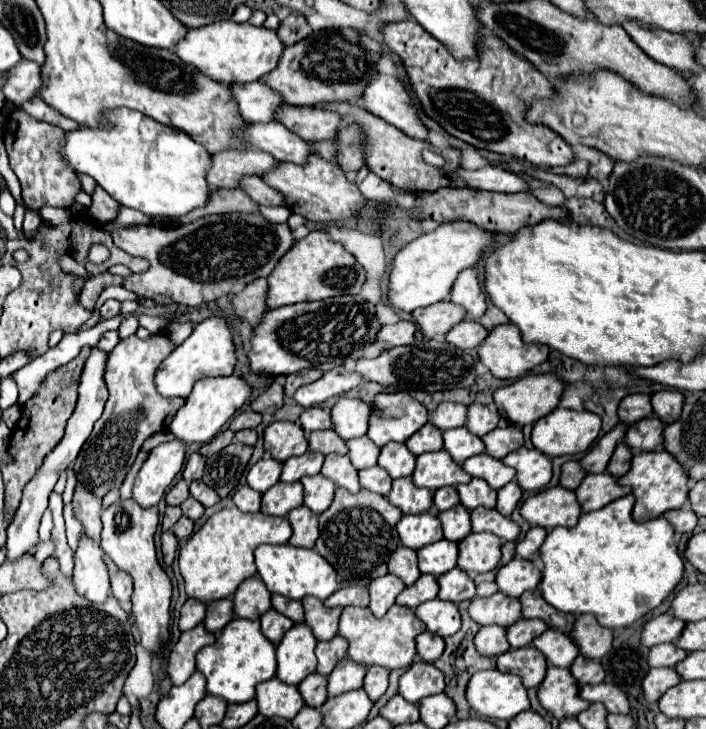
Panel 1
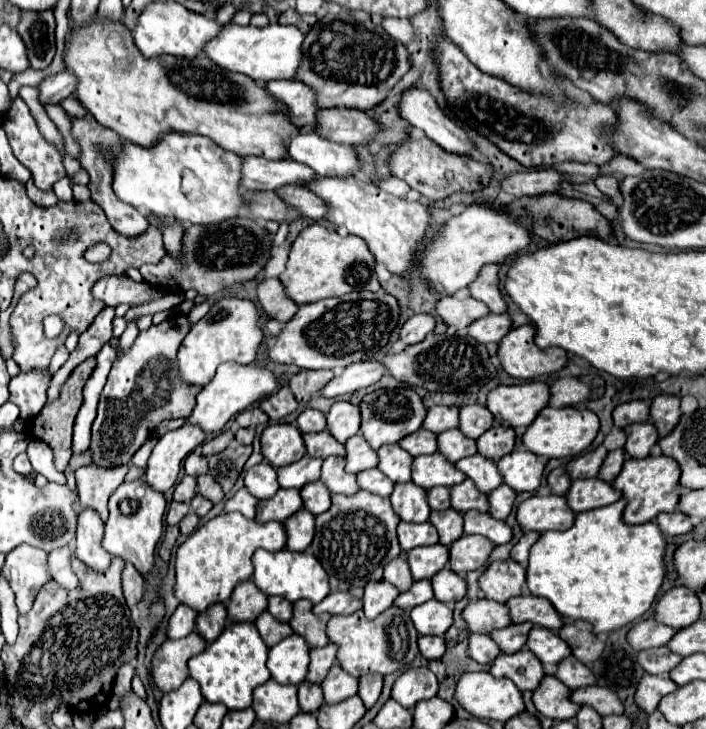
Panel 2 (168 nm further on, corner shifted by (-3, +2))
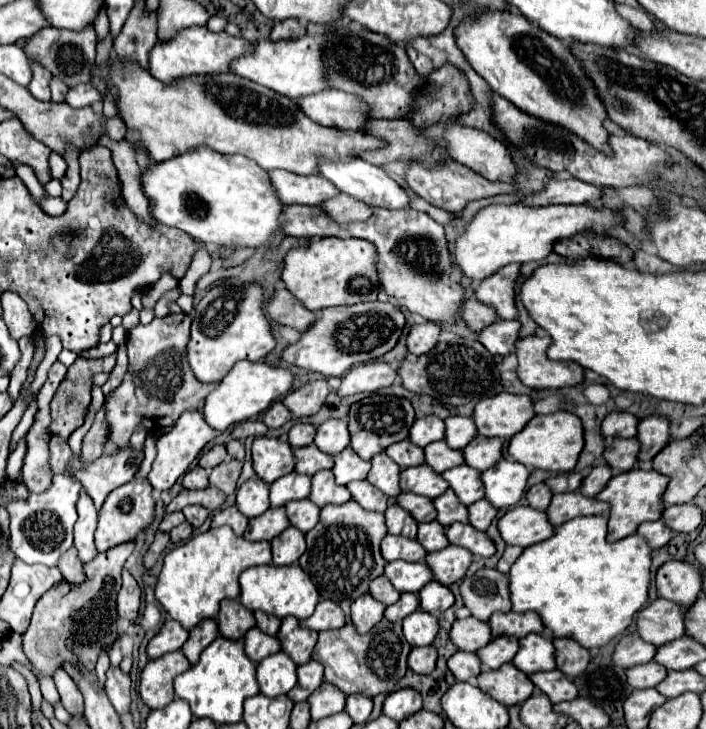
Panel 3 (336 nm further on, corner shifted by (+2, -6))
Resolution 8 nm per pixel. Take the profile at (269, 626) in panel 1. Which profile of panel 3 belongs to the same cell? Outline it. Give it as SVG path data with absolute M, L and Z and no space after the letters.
M258 628L248 630L248 634L244 636L244 646L246 646L246 654L252 662L260 662L270 654L280 652L280 640L276 636L268 636L264 632L260 632Z

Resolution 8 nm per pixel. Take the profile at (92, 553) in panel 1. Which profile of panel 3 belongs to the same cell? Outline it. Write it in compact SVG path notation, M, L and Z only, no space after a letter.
M80 492L78 500L78 520L74 526L74 546L78 550L78 558L86 564L96 558L98 550L94 546L94 532L96 532L96 522L98 522L98 512L92 506L92 498Z

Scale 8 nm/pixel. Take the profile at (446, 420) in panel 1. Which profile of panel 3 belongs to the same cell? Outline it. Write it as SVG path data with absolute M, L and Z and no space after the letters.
M424 416L418 418L410 430L410 440L416 446L428 446L430 442L436 440L444 440L444 432L446 432L446 424L442 418L438 416Z

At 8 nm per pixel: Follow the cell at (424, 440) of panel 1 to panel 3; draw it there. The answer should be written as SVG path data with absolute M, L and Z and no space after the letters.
M410 440L398 442L388 446L386 454L400 466L400 468L410 468L410 466L420 466L424 464L424 450Z

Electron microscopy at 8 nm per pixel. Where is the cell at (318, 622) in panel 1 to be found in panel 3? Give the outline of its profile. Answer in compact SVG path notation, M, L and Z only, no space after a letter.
M286 616L282 620L278 640L282 642L282 650L296 662L296 664L306 664L312 658L312 650L318 640L318 632L302 628L298 618Z

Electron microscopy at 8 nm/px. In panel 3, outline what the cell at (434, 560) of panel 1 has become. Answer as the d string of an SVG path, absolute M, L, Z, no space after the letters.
M394 560L386 566L384 574L390 578L390 582L396 586L400 592L418 592L422 586L426 586L434 574L428 568L426 562L404 562L404 560Z

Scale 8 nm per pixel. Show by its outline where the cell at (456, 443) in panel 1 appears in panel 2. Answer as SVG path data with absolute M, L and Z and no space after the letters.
M453 428L453 430L447 430L447 432L441 432L437 436L437 448L439 452L449 460L449 462L457 462L465 456L471 456L471 454L477 454L477 444L475 440L469 440L461 434L461 430Z

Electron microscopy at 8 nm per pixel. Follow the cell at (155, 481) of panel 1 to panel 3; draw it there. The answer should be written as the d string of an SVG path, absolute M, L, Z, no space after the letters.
M184 412L178 418L176 426L168 434L160 436L158 442L156 442L156 460L154 460L152 470L148 474L148 482L152 484L152 488L160 490L160 492L170 490L174 486L174 482L188 470L192 460L200 454L200 450L216 436L218 436L216 430L206 426L206 422L202 418L202 412Z

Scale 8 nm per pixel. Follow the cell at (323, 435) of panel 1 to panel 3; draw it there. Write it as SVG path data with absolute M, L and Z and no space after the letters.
M314 444L296 448L294 456L296 456L296 472L300 472L300 474L314 476L318 470L324 470L324 468L330 470L334 466L334 458L320 452Z

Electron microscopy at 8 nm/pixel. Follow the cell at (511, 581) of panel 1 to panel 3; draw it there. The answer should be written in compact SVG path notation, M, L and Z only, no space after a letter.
M482 568L476 574L464 578L460 584L460 594L472 616L480 620L490 620L496 610L510 610L512 606L508 574L492 568Z

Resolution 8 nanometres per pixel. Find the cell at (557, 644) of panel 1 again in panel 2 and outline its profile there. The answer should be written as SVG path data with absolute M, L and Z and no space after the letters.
M537 626L529 632L527 648L539 658L541 664L559 664L563 658L571 656L567 642L563 642L557 632Z

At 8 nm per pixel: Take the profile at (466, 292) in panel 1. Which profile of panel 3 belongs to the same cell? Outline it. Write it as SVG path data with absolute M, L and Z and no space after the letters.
M508 264L494 272L492 276L484 278L476 290L474 296L486 304L492 306L502 320L516 318L516 304L514 304L514 282L520 274L520 264Z

